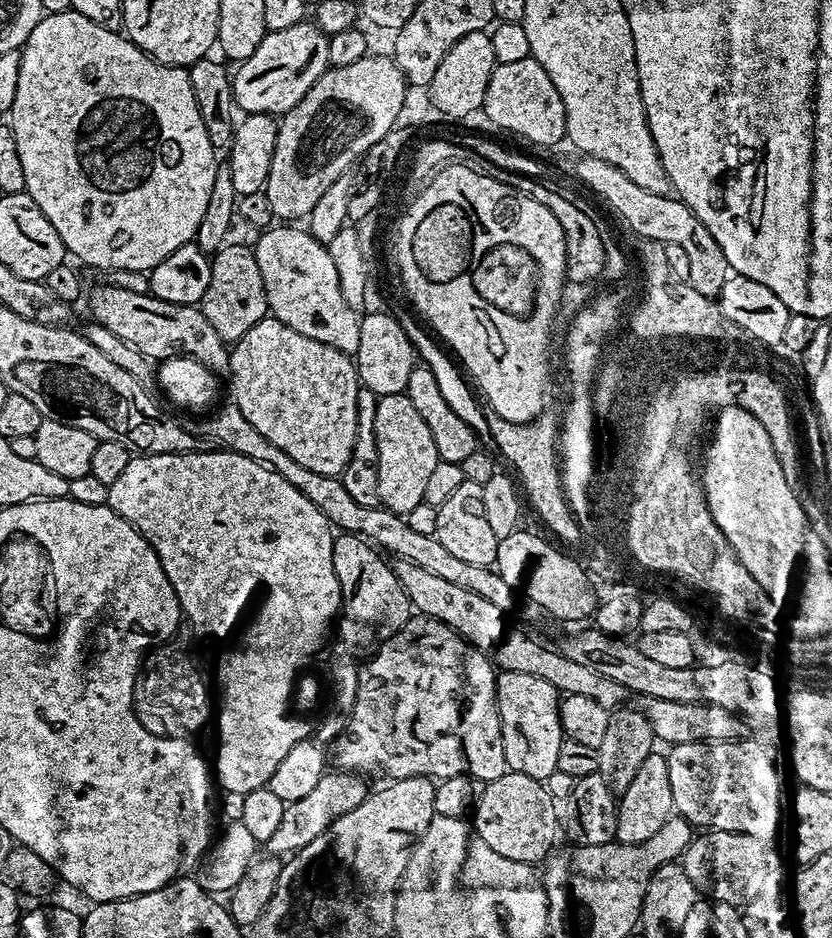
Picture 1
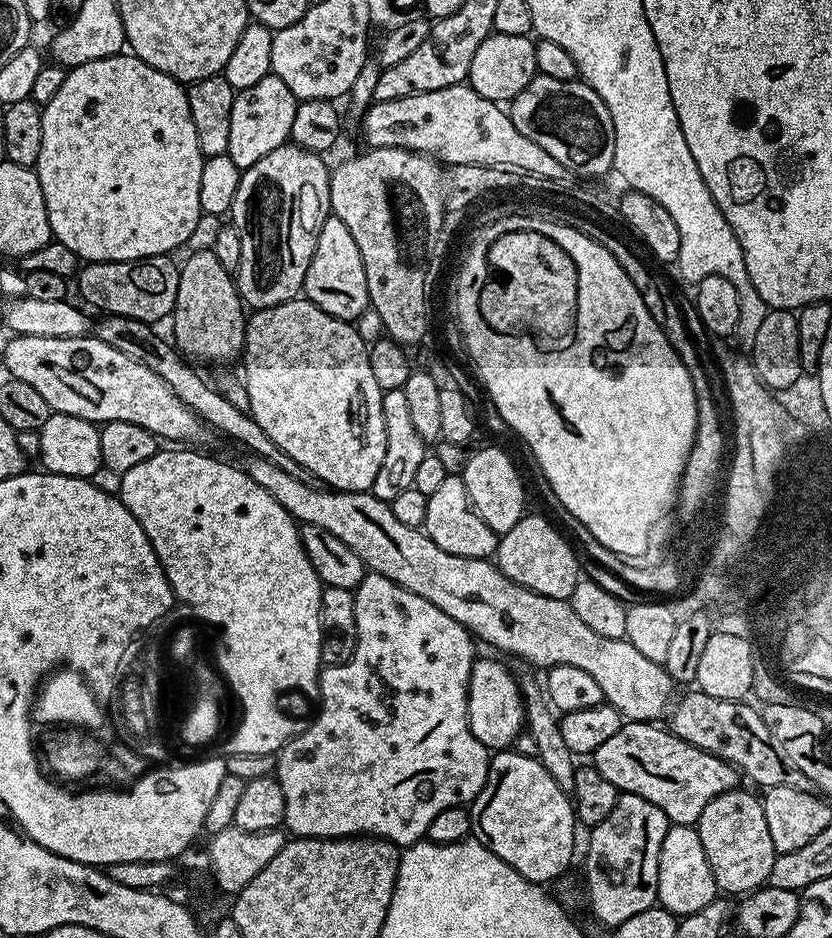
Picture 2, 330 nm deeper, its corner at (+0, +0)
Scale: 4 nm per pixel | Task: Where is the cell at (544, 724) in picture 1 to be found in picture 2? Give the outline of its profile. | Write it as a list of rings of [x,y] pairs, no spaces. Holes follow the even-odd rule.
[[[473,659],[468,683],[468,725],[474,738],[478,738],[478,742],[482,742],[482,746],[486,749],[504,750],[515,745],[516,737],[520,735],[525,724],[524,698],[517,677],[512,677],[508,673],[507,666],[499,664],[496,660]]]

